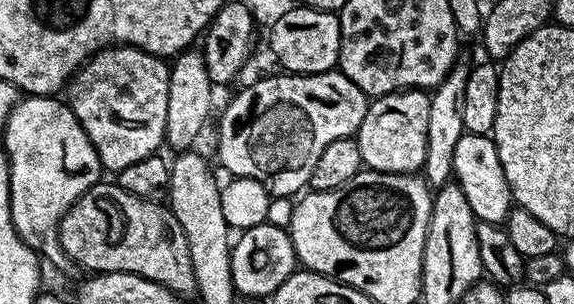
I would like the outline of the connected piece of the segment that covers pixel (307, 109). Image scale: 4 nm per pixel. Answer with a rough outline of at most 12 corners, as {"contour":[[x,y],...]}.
{"contour":[[342,72],[257,79],[219,162],[271,198],[310,183],[369,98]]}

